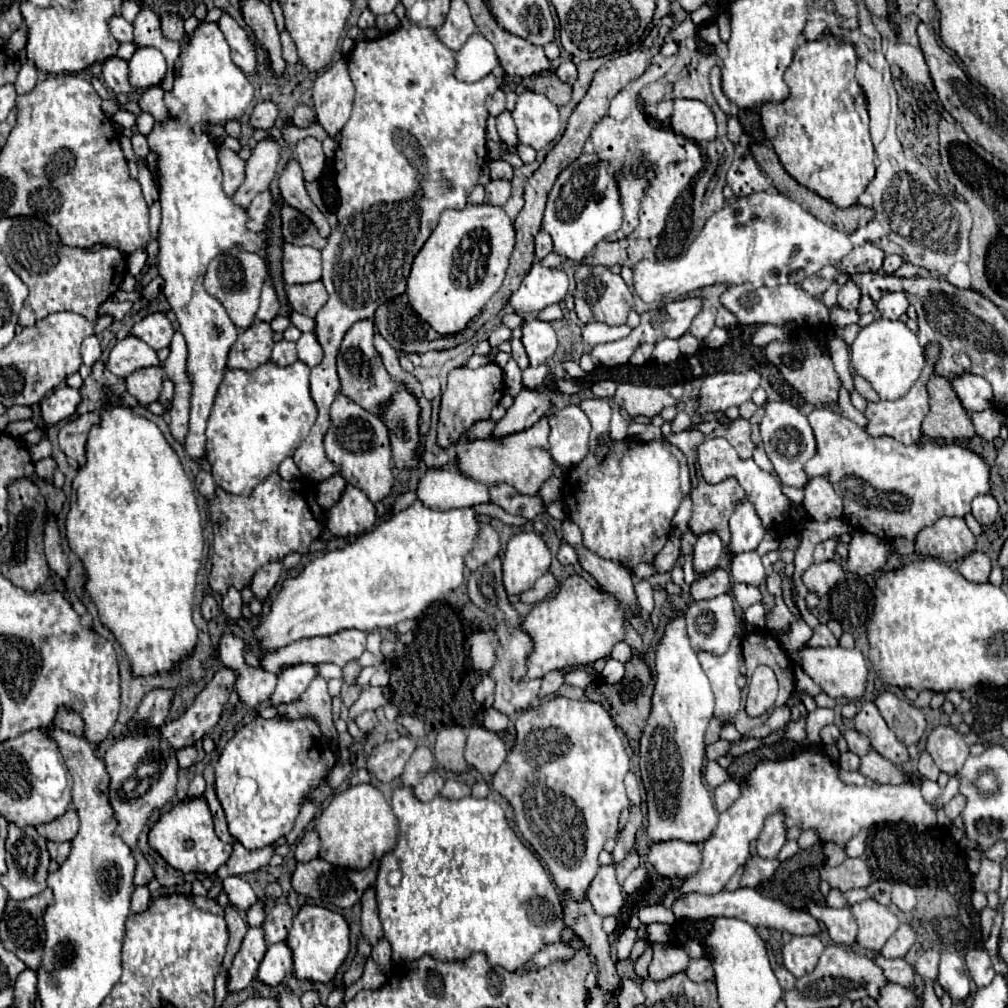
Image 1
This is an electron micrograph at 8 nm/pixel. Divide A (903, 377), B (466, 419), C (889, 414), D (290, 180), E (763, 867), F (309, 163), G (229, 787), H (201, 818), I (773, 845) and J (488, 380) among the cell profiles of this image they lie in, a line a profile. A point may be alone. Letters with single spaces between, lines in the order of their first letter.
A
B J
C
D
E
F
G
H
I

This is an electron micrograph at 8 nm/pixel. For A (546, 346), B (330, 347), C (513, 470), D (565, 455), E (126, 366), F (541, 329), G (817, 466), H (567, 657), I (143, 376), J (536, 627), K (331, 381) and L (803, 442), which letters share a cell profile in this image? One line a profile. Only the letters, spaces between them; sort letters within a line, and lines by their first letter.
A F
B K
C
D
E
G
H J
I
L

